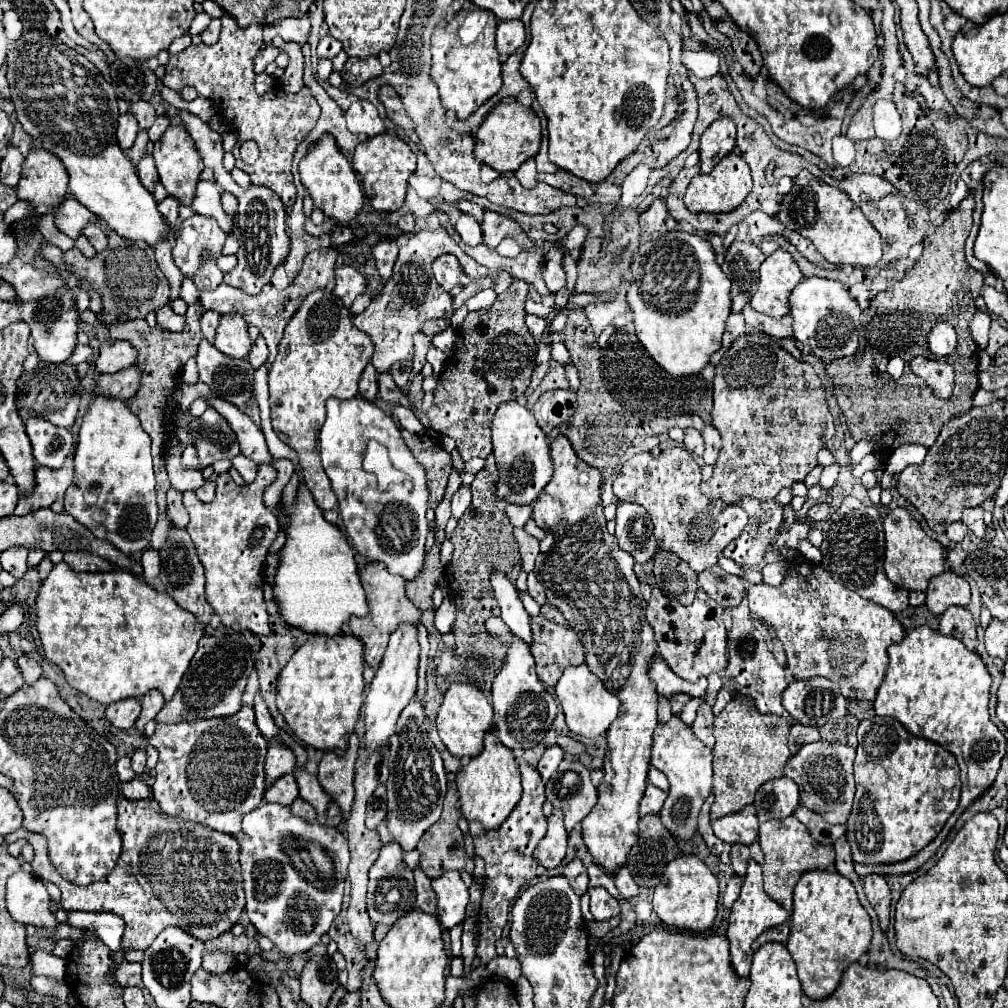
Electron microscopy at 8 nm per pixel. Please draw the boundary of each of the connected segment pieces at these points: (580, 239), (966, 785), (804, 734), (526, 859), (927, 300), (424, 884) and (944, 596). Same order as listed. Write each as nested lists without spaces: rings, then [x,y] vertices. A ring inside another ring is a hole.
[[[574,226],[574,228],[568,232],[566,240],[564,240],[568,252],[572,252],[574,248],[580,248],[580,246],[586,242],[586,236],[588,236],[588,228],[584,228],[584,226]]]
[[[918,626],[906,632],[906,636],[898,644],[892,644],[888,648],[888,656],[890,656],[890,664],[874,700],[876,714],[896,718],[914,736],[938,742],[948,752],[958,756],[960,764],[964,766],[962,798],[952,818],[944,824],[940,834],[924,850],[896,864],[874,864],[874,866],[854,864],[854,870],[858,872],[858,876],[866,876],[870,872],[906,874],[906,872],[918,870],[944,842],[956,818],[992,786],[1006,748],[1006,738],[988,716],[990,674],[986,664],[976,652],[970,652],[964,644],[960,644],[952,636],[934,632],[928,626]]]
[[[794,724],[794,726],[790,728],[790,738],[788,738],[790,752],[796,754],[804,744],[808,744],[808,742],[816,742],[818,738],[820,738],[820,734],[818,734],[818,728],[816,728],[816,726]]]
[[[520,760],[520,772],[522,772],[522,788],[524,794],[518,802],[518,806],[512,810],[512,814],[504,820],[500,830],[492,830],[488,834],[480,834],[478,840],[474,840],[474,850],[478,856],[486,862],[486,878],[484,878],[484,892],[482,892],[482,906],[480,906],[480,938],[476,954],[480,956],[482,964],[488,964],[494,956],[494,944],[500,938],[506,922],[508,922],[508,906],[520,892],[524,884],[528,884],[538,870],[538,862],[534,858],[534,848],[546,834],[546,818],[542,814],[544,804],[544,782],[534,766],[530,766],[526,760]]]
[[[968,192],[960,206],[946,212],[946,220],[924,238],[922,258],[906,272],[904,280],[870,300],[870,306],[860,316],[860,346],[856,354],[826,366],[852,436],[856,442],[862,438],[876,440],[876,450],[884,460],[898,444],[922,444],[930,448],[952,416],[970,410],[972,396],[978,390],[978,348],[968,334],[968,322],[976,312],[974,300],[980,296],[984,276],[968,266],[964,258],[964,242],[972,228],[972,212],[974,192]],[[936,322],[952,324],[958,334],[958,346],[946,358],[932,354],[928,348],[926,336]],[[894,356],[900,356],[906,364],[916,356],[952,364],[956,368],[956,382],[950,400],[938,398],[920,376],[910,372],[910,366],[904,368],[900,380],[878,378]]]
[[[416,866],[416,870],[414,870],[414,878],[416,878],[416,904],[418,904],[418,908],[422,912],[436,914],[436,896],[430,886],[430,878],[424,874],[424,870],[420,866]]]
[[[942,572],[930,578],[926,590],[926,606],[932,614],[940,616],[948,606],[968,606],[970,584],[956,572]]]

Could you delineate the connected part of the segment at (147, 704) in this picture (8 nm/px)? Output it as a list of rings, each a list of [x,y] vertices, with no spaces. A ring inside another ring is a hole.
[[[150,690],[146,696],[142,696],[142,714],[136,720],[136,728],[142,732],[146,722],[156,718],[156,714],[162,710],[162,706],[164,706],[164,698],[158,690]]]

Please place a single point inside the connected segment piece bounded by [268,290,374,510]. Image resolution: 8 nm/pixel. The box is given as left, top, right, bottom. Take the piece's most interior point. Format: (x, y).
(322, 354)

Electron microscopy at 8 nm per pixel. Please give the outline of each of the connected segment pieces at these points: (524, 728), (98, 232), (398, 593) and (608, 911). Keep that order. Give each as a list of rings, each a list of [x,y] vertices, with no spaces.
[[[490,616],[486,620],[486,630],[506,646],[506,658],[492,682],[492,706],[494,706],[494,730],[500,742],[508,748],[532,748],[542,742],[548,726],[556,716],[556,700],[546,692],[546,686],[540,682],[534,670],[534,658],[530,646],[520,640],[510,628],[502,622],[500,616]]]
[[[88,224],[84,230],[82,230],[82,234],[88,238],[88,242],[96,248],[96,252],[102,252],[104,248],[106,248],[106,244],[108,244],[108,238],[106,238],[106,232],[104,232],[104,228],[100,226],[100,224]]]
[[[368,562],[366,566],[360,568],[358,574],[360,574],[360,582],[364,586],[366,598],[368,598],[368,614],[362,618],[352,616],[348,624],[352,628],[352,634],[364,642],[364,662],[368,666],[376,668],[382,662],[382,656],[388,646],[388,638],[390,638],[392,630],[396,630],[402,622],[418,622],[420,610],[408,600],[406,588],[404,588],[404,578],[390,574],[382,562]]]
[[[590,888],[590,912],[594,920],[610,920],[618,916],[620,906],[614,896],[610,896],[604,888]]]

